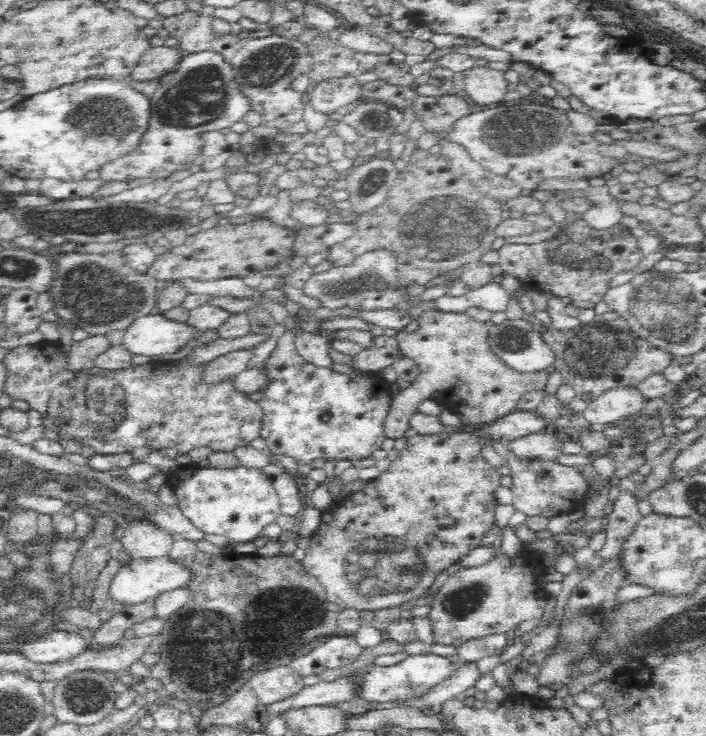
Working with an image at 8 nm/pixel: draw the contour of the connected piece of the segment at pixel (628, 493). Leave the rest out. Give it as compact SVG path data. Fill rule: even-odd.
M626 488L619 490L614 500L612 513L608 516L604 546L598 551L605 562L616 558L623 536L626 536L633 524L640 520L641 514L638 512L637 502L636 492Z

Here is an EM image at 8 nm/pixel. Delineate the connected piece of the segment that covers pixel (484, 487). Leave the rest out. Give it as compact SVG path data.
M466 428L454 433L447 429L435 435L417 433L414 436L408 436L406 446L397 459L391 462L391 466L386 472L382 472L379 477L369 481L362 490L353 492L349 498L333 502L322 511L319 527L310 536L310 542L305 549L305 557L301 563L308 574L315 576L320 581L320 584L326 589L329 599L342 609L375 611L416 600L430 592L438 574L442 574L452 564L460 563L462 558L466 558L472 550L481 546L480 542L486 534L490 534L496 528L496 491L497 488L500 488L500 484L502 484L502 474L498 472L497 467L492 466L484 458L484 440L477 437L474 430Z

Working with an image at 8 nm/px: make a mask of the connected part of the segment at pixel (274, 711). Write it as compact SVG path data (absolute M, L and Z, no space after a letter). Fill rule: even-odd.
M340 678L334 682L320 682L316 685L305 686L298 694L290 696L278 703L261 706L257 713L262 712L264 718L279 717L290 710L309 708L310 706L336 705L340 702L350 701L352 691L346 683L348 678Z

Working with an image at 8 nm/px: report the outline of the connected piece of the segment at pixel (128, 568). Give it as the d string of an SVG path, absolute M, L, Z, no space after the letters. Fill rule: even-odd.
M167 556L154 560L132 560L120 567L116 576L112 578L107 588L106 599L114 604L134 605L150 598L155 599L161 592L182 588L188 579L189 571L172 564Z

